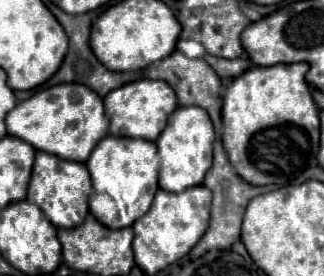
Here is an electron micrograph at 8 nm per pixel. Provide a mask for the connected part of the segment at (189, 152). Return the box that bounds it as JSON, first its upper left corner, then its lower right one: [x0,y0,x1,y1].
[155,106,213,192]

